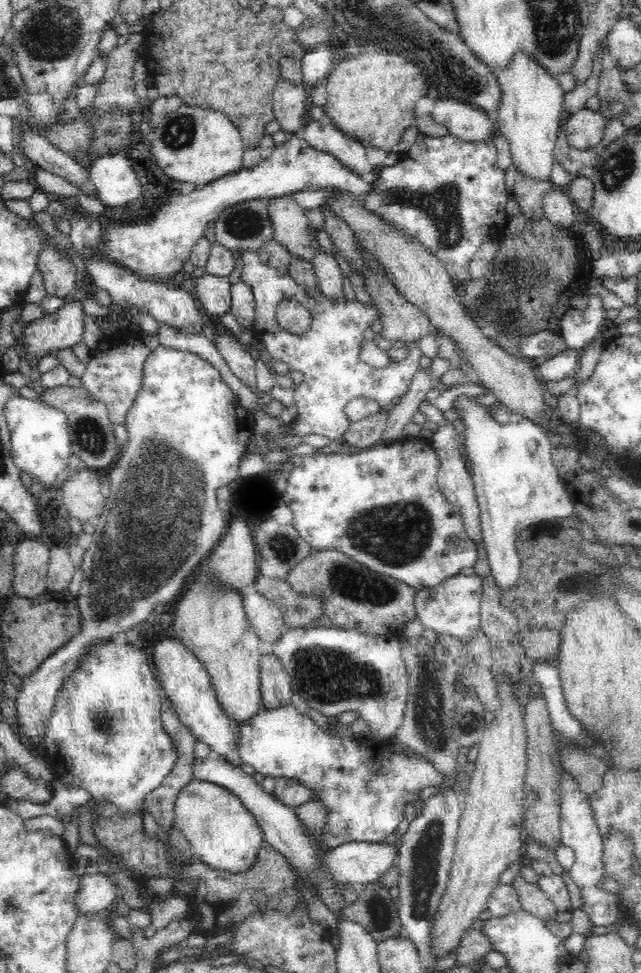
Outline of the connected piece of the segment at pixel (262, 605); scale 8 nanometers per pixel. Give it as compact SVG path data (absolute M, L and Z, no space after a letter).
M253 587L243 592L244 612L262 642L276 642L276 638L290 630L281 610L274 601L260 594Z

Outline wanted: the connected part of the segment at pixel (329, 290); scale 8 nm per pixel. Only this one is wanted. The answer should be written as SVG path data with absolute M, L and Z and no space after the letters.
M319 247L316 248L316 254L314 254L311 263L314 265L319 291L322 292L322 295L328 296L328 299L345 298L342 272L336 259Z

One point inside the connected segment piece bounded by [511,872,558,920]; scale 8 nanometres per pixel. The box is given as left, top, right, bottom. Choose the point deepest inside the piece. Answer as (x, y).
(534, 900)

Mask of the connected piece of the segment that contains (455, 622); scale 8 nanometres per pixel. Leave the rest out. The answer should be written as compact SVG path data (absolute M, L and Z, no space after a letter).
M478 575L456 576L443 580L432 588L417 589L415 594L415 611L424 628L436 631L441 636L450 635L460 640L471 641L480 629L480 605L483 595L482 577Z

